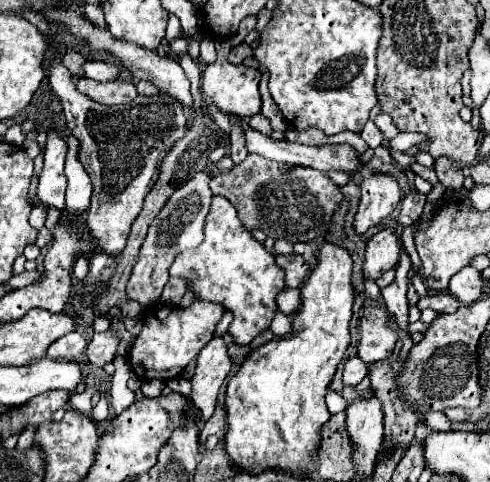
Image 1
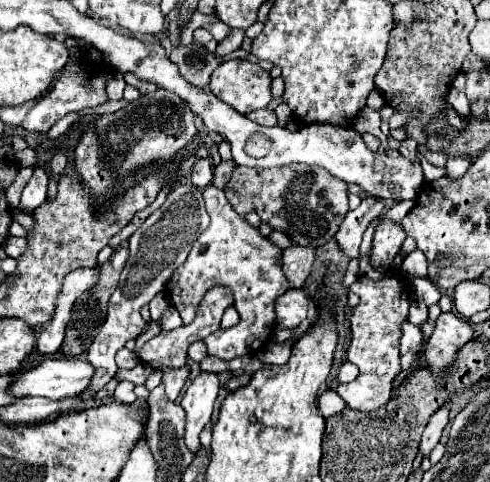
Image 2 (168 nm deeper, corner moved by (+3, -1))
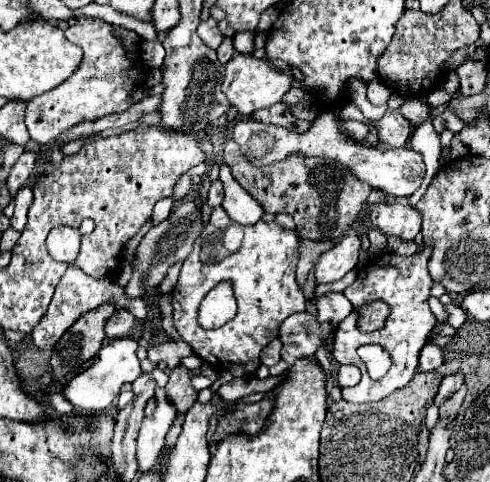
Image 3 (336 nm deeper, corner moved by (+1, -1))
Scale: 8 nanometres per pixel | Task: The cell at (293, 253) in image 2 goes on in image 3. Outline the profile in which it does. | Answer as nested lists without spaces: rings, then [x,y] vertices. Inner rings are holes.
[[[301,239],[299,241],[299,265],[297,265],[297,283],[303,285],[307,279],[307,273],[315,267],[317,259],[333,247],[331,241],[309,241]]]

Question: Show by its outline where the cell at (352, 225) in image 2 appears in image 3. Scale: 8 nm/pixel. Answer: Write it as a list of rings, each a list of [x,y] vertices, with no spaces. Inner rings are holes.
[[[349,231],[347,235],[343,235],[343,239],[333,249],[323,253],[321,259],[317,261],[315,265],[317,283],[337,281],[347,271],[355,269],[359,251],[361,251],[361,235],[357,231]]]

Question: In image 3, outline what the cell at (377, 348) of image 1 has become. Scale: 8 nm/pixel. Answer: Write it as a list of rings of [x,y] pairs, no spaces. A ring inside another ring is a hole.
[[[423,249],[417,255],[411,257],[401,257],[395,253],[385,253],[377,259],[373,259],[369,265],[365,265],[359,271],[359,279],[355,279],[353,285],[349,285],[343,293],[345,297],[351,301],[353,309],[361,309],[363,305],[371,303],[371,301],[383,301],[389,305],[391,313],[385,319],[385,325],[377,331],[373,331],[373,335],[359,335],[359,327],[355,325],[359,321],[359,315],[353,311],[347,319],[343,319],[337,327],[335,333],[335,345],[333,345],[333,357],[339,363],[351,363],[357,365],[363,373],[361,381],[355,387],[343,389],[343,399],[349,403],[373,403],[379,399],[385,399],[387,395],[391,395],[393,391],[397,391],[399,387],[405,387],[415,371],[417,371],[417,357],[419,351],[423,347],[423,343],[427,343],[429,333],[435,325],[435,315],[431,313],[429,305],[425,303],[429,299],[429,289],[433,285],[433,279],[427,271],[427,261],[429,261],[431,249]],[[365,343],[377,343],[381,345],[385,351],[389,351],[391,357],[391,369],[379,379],[373,381],[367,371],[363,361],[357,355],[357,347],[365,345]]]

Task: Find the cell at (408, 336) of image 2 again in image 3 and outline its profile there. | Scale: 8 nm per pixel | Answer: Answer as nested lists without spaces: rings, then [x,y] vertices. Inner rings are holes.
[[[427,341],[419,353],[419,369],[421,371],[435,371],[443,363],[443,351],[439,345]]]

